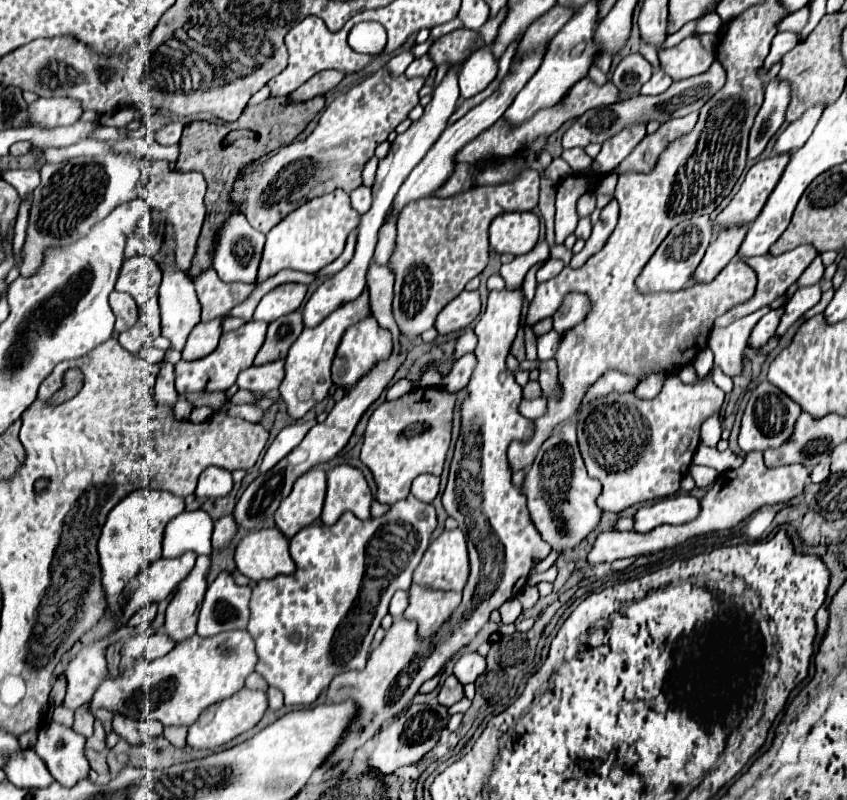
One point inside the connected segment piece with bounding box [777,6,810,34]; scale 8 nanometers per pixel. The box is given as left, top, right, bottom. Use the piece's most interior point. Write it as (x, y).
(795, 22)

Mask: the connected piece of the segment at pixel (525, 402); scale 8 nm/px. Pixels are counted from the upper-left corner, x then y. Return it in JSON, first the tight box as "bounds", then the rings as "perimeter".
{"bounds":[519,398,545,419],"perimeter":[[[523,398],[521,404],[519,405],[519,412],[523,414],[523,416],[525,416],[526,418],[536,419],[545,414],[545,412],[537,412],[537,410],[535,410],[535,406],[533,406],[533,400],[535,400],[535,398]]]}

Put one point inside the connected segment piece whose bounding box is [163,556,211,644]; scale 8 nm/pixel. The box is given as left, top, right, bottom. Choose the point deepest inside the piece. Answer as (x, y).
(181, 617)

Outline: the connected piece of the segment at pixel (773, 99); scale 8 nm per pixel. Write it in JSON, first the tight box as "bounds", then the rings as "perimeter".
{"bounds":[749,78,789,158],"perimeter":[[[775,78],[765,90],[765,102],[763,102],[763,106],[755,118],[755,124],[751,128],[749,158],[755,158],[765,150],[769,138],[779,130],[779,126],[785,120],[783,114],[785,114],[787,104],[789,104],[789,84],[779,82]]]}

